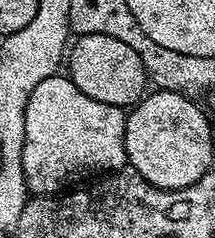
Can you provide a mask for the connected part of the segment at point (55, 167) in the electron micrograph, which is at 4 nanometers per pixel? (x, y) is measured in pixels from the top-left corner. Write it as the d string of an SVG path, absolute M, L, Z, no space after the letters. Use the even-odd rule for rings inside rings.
M68 76L43 79L31 91L25 112L23 171L30 194L57 195L94 175L124 170L126 116L124 108L108 106L83 94Z

